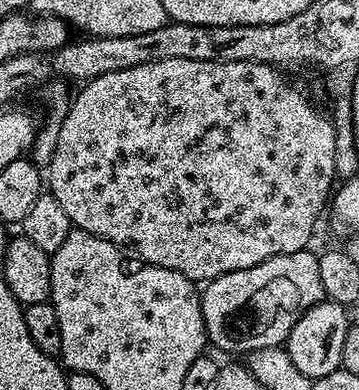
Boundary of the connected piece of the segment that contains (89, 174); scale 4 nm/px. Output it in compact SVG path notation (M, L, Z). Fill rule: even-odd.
M170 57L170 61L150 61L146 65L134 65L130 69L118 69L114 73L102 73L102 77L89 79L83 84L84 87L68 104L68 112L60 126L58 133L58 145L52 154L52 160L46 164L46 187L50 194L62 205L66 217L70 217L73 228L86 233L94 233L94 237L102 237L106 241L113 243L115 247L139 257L145 263L153 263L162 269L174 269L182 273L186 278L193 281L207 281L217 279L226 273L234 273L238 269L250 269L262 261L266 261L275 255L282 253L298 253L309 246L312 239L312 230L316 227L316 222L320 219L320 214L325 214L330 203L330 196L334 191L334 184L338 176L334 169L334 155L336 153L336 127L332 124L331 118L320 111L312 108L312 103L283 75L283 70L277 69L270 63L255 63L254 61L186 61L186 57Z

